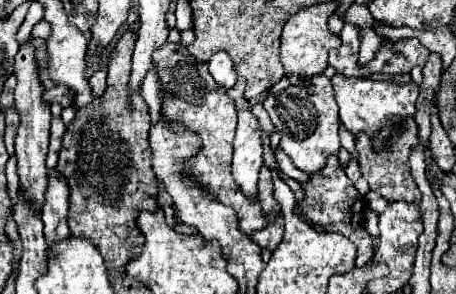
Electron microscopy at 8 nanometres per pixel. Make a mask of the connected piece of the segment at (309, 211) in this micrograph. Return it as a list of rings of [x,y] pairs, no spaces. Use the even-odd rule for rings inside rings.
[[[330,156],[326,160],[326,166],[316,172],[310,174],[306,182],[300,182],[302,190],[304,190],[304,200],[296,202],[294,206],[294,216],[298,216],[302,222],[308,224],[318,224],[322,226],[326,232],[338,232],[342,236],[346,236],[348,240],[352,240],[358,246],[358,254],[356,254],[356,266],[364,266],[366,260],[372,258],[372,242],[370,242],[370,234],[364,230],[362,226],[362,218],[364,218],[364,202],[362,196],[356,194],[356,188],[352,184],[352,180],[344,174],[344,168],[340,166],[336,156]],[[356,200],[358,200],[358,212],[356,212]]]

